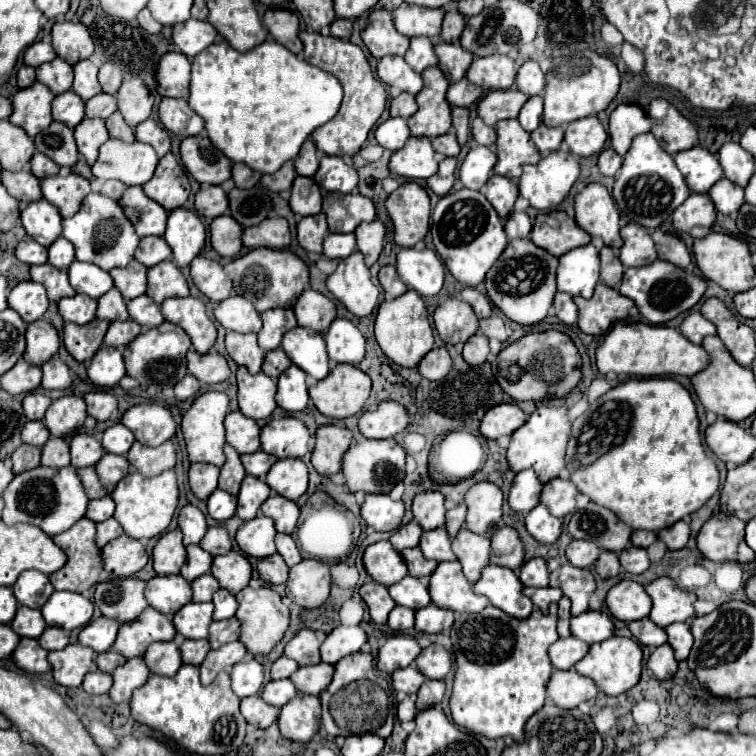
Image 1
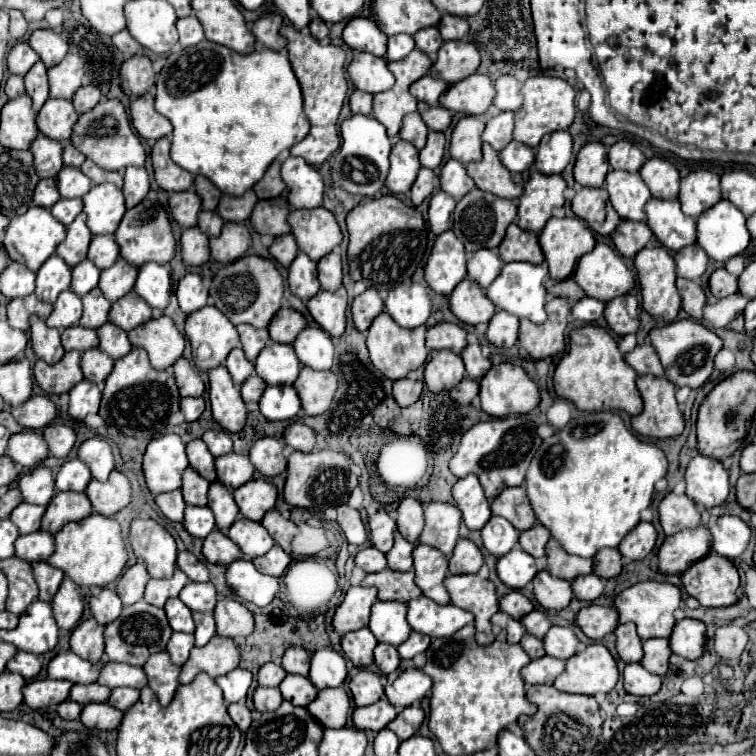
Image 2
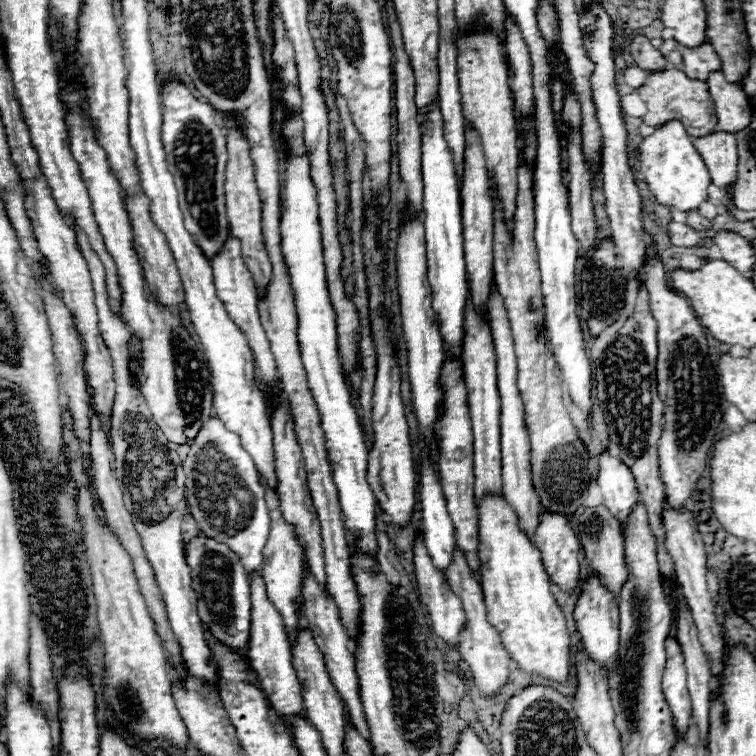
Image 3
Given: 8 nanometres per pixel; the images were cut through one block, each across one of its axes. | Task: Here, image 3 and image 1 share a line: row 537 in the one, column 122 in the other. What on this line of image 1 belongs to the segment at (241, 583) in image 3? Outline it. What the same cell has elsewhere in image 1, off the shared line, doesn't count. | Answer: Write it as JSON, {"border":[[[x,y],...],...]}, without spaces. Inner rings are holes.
{"border":[[[132,186],[120,198],[120,206],[124,208],[126,218],[134,224],[138,236],[162,236],[166,230],[168,212],[150,200],[142,186]]]}

